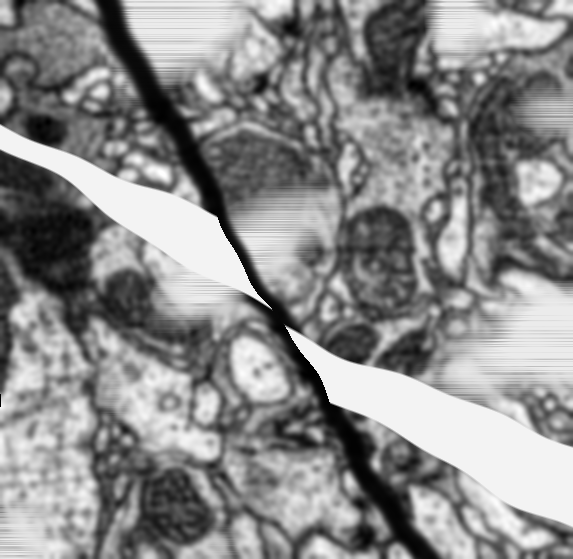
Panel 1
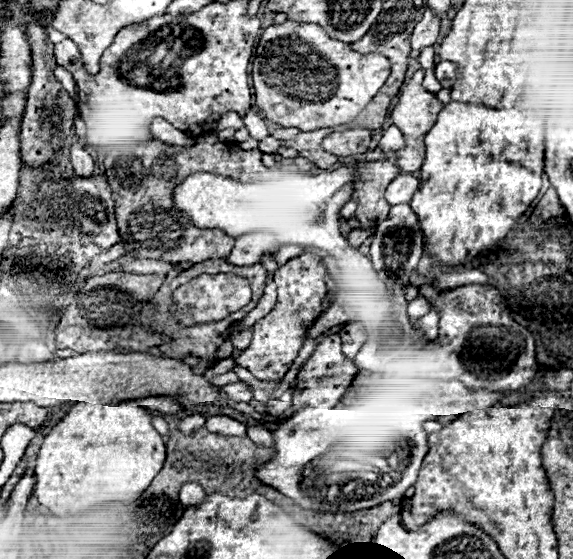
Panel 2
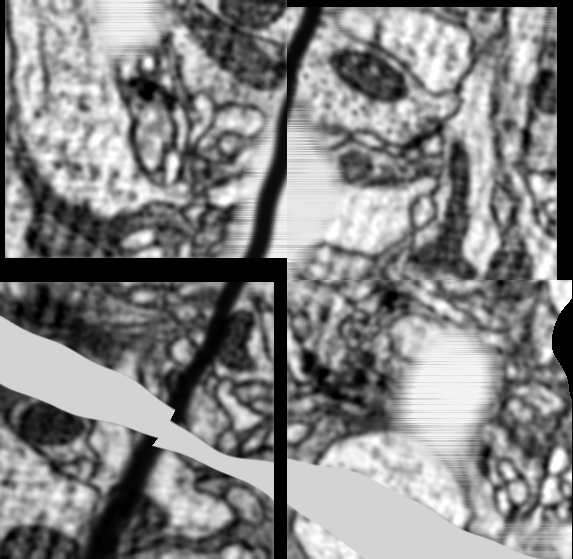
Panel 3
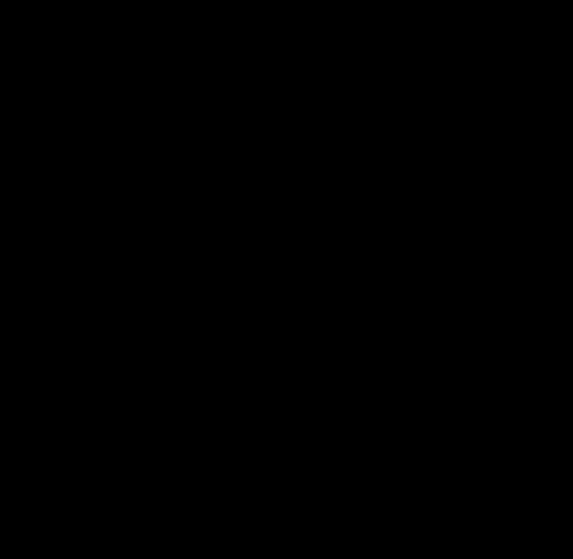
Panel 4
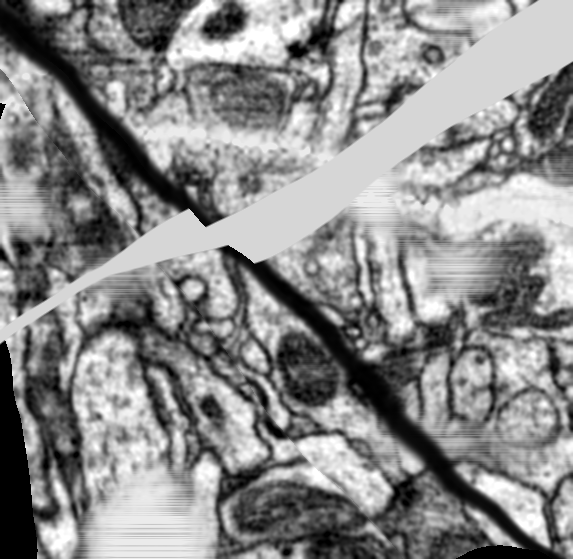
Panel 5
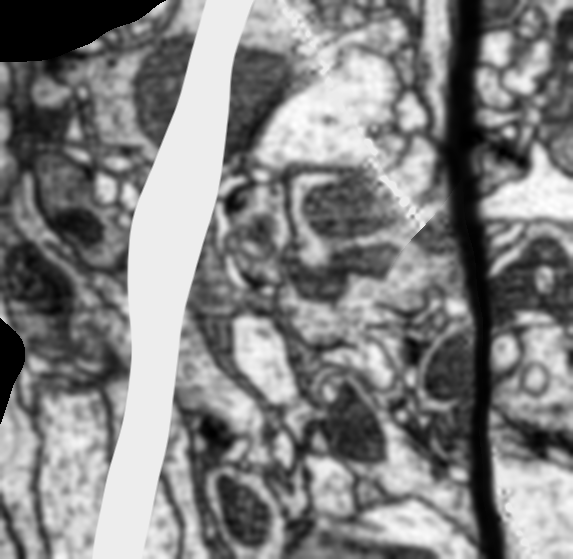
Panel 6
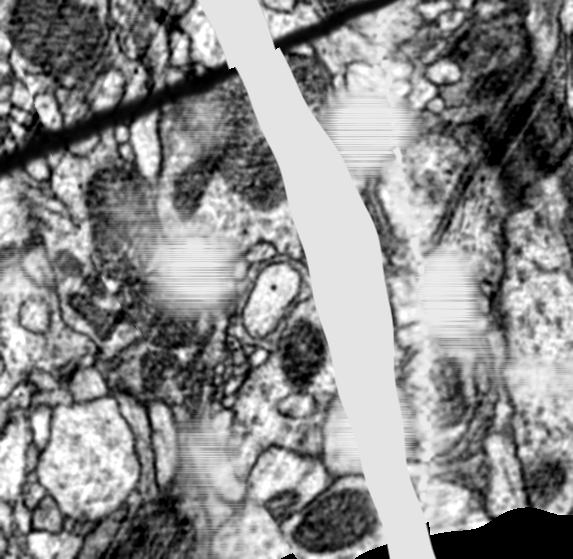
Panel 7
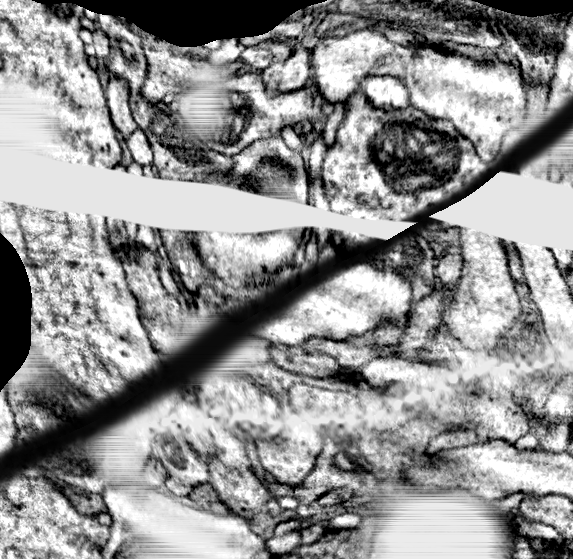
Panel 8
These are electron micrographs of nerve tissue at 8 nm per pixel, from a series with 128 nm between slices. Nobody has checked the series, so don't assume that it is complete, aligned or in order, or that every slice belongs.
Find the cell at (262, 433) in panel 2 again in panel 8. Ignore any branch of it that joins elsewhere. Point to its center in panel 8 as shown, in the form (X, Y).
(290, 542)

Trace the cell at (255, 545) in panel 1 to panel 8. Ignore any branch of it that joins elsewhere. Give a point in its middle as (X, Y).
(183, 464)

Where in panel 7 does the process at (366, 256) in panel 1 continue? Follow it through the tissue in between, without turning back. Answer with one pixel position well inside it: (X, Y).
(112, 209)

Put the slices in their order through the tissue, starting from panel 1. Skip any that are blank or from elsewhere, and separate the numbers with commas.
1, 7, 6, 5, 3, 8, 2

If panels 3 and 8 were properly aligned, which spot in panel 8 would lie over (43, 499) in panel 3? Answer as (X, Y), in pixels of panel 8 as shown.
(68, 531)

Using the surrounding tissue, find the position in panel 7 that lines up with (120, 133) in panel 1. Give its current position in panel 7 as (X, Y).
(431, 64)

